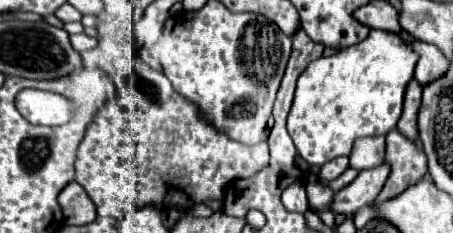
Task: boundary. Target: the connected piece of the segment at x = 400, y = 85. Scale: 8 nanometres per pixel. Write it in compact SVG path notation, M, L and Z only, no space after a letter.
M371 30L363 42L311 62L297 80L295 100L287 118L287 130L297 154L309 166L321 166L337 156L349 156L357 138L393 130L417 60L419 56L411 44L399 34Z

